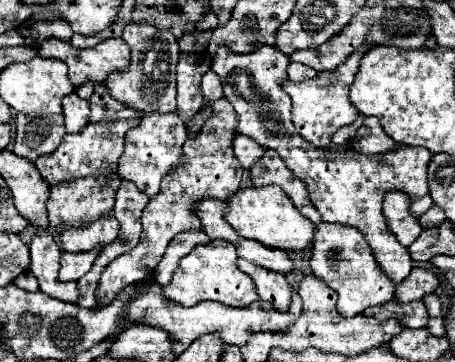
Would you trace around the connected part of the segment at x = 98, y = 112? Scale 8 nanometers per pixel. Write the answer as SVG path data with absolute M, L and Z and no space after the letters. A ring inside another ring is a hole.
M96 84L94 94L90 98L90 122L114 122L114 120L128 120L128 118L140 118L144 114L140 114L138 110L132 110L128 106L124 106L122 102L116 102L104 84Z

